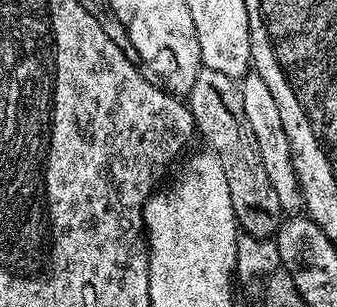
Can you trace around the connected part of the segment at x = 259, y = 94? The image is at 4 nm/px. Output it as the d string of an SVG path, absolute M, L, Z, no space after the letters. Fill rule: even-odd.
M254 69L249 70L248 74L239 80L239 85L242 106L246 109L246 121L250 121L250 129L254 129L262 165L266 165L266 174L270 176L270 182L278 192L278 205L281 212L303 212L304 195L300 192L296 170L292 168L292 151L288 147L288 138L282 129L282 113L278 113L278 101L274 101L274 93L270 93L270 85L266 85L266 81L262 81L262 77Z

